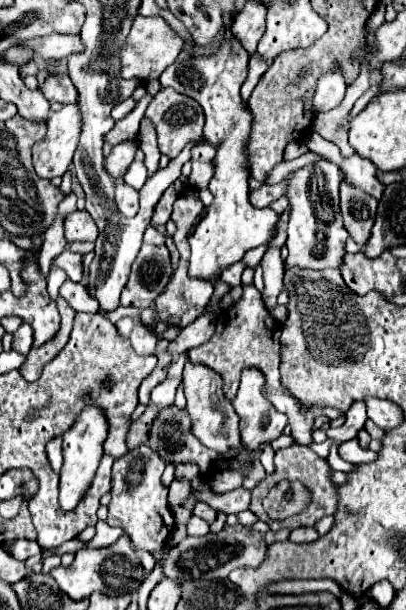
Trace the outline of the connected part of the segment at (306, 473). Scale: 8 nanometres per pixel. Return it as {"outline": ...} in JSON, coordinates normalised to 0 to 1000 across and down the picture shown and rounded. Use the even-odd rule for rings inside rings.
{"outline":[[[719,730],[719,733],[704,733],[704,736],[690,736],[675,749],[675,759],[680,759],[680,772],[670,779],[655,779],[626,802],[621,802],[621,821],[616,821],[616,838],[650,857],[665,861],[670,870],[685,870],[685,867],[700,867],[700,864],[773,864],[773,857],[783,851],[793,851],[798,844],[818,844],[828,828],[833,828],[833,808],[828,808],[828,795],[813,789],[813,762],[803,752],[783,749],[778,743],[768,743],[768,736],[749,733],[749,730]],[[690,789],[739,789],[759,805],[764,805],[764,828],[739,841],[739,844],[724,844],[714,851],[700,851],[700,854],[670,854],[660,851],[655,838],[645,834],[645,818],[660,811],[660,805],[685,795]]]}

